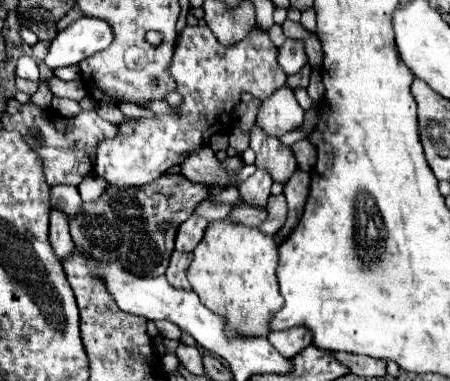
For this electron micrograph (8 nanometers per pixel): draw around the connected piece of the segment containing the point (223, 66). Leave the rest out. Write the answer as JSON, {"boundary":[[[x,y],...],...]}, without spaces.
{"boundary":[[[187,26],[175,46],[171,76],[177,82],[177,92],[183,96],[177,118],[163,114],[125,122],[119,126],[119,136],[115,140],[99,144],[95,174],[107,184],[117,188],[151,184],[171,166],[185,160],[187,152],[205,146],[213,134],[229,130],[233,124],[231,112],[241,92],[265,100],[287,82],[287,74],[277,64],[277,48],[271,44],[269,34],[259,28],[253,28],[247,40],[233,48],[223,48],[207,26]]]}

